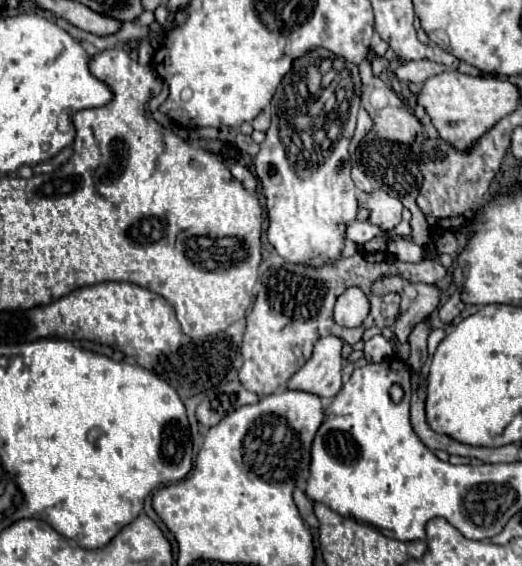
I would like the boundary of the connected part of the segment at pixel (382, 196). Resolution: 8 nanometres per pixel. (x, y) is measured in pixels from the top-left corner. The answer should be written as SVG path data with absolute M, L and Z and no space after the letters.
M374 189L374 193L360 193L358 197L360 207L370 209L370 223L378 225L384 231L394 229L402 221L402 203L382 189Z

